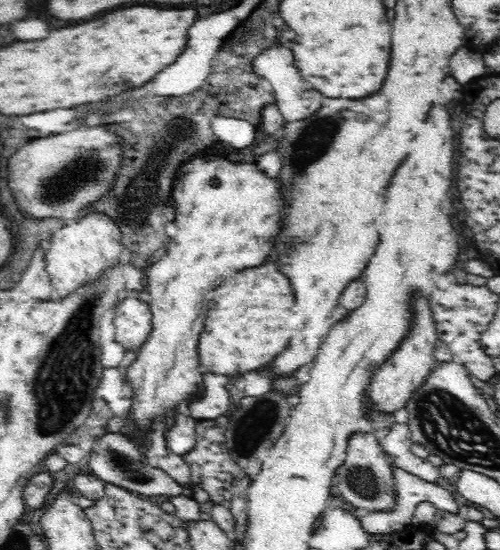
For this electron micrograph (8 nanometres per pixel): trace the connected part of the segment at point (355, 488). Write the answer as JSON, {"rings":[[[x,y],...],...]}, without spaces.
{"rings":[[[356,431],[347,437],[345,459],[337,468],[334,477],[334,490],[342,494],[354,506],[360,506],[363,512],[391,511],[395,507],[394,477],[391,456],[378,444],[379,434]]]}

